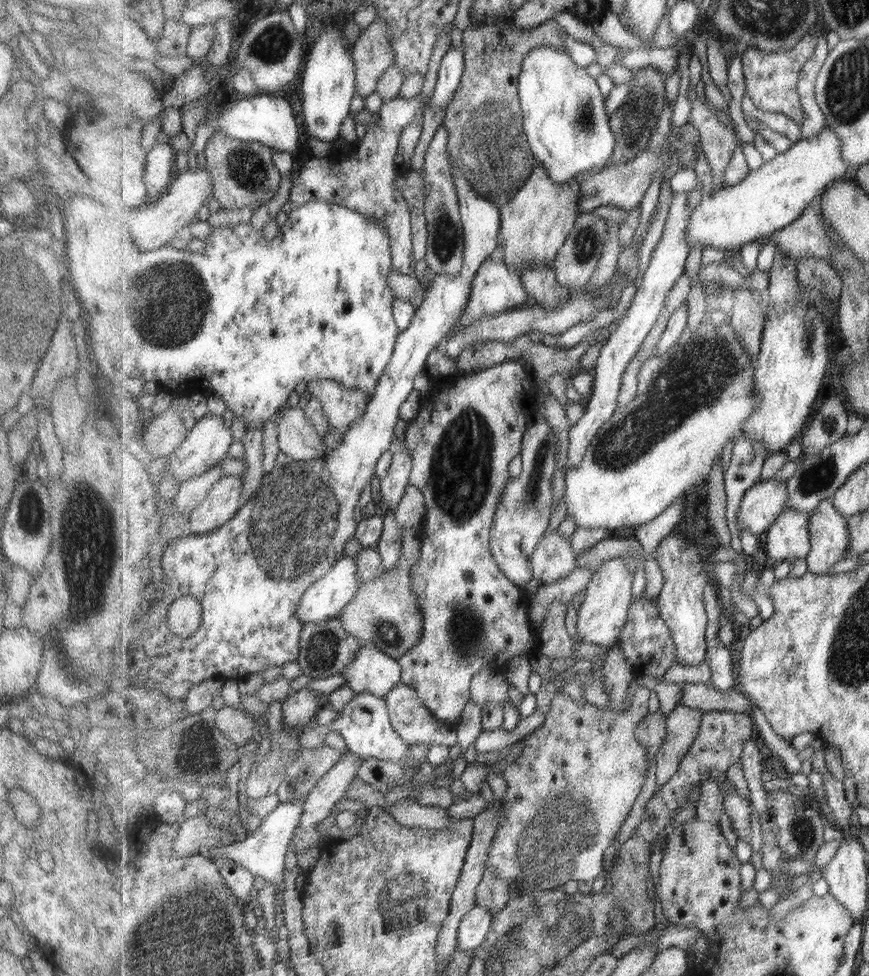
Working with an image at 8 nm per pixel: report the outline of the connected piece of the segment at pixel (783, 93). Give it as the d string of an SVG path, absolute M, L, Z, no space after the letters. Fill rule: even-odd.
M809 32L791 50L781 48L781 50L775 50L775 52L767 52L767 50L759 50L755 46L747 47L742 53L747 95L753 100L755 106L759 107L759 110L786 114L799 124L803 123L805 108L803 108L798 90L799 75L801 75L805 63L814 55L818 44L818 35Z

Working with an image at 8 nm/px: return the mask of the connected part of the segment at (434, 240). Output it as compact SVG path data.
M441 124L430 142L424 157L423 170L425 172L425 212L427 222L427 251L424 259L436 275L445 273L457 274L463 268L465 257L465 238L463 238L463 223L461 222L461 209L457 200L457 189L451 173L451 159L448 151L448 128Z

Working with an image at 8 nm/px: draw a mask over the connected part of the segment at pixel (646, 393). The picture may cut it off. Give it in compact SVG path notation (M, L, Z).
M705 318L695 331L686 328L684 332L679 333L682 337L679 343L666 355L658 356L655 354L643 362L639 374L637 374L637 392L635 398L626 406L617 409L614 416L601 427L597 436L592 440L591 445L587 447L585 456L581 459L579 467L571 467L566 474L566 493L564 502L566 504L566 518L571 516L577 526L581 528L609 528L610 531L616 528L632 527L636 528L639 524L655 520L661 512L665 512L675 500L684 496L689 496L696 486L701 482L707 482L715 461L721 457L723 448L729 439L734 440L743 433L743 424L755 413L758 408L756 397L754 396L754 368L753 361L744 352L741 342L735 333L735 328L727 321L718 326L711 326Z

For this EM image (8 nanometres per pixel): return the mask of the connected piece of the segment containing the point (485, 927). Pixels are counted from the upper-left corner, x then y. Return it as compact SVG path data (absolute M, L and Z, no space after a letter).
M477 906L463 917L458 936L461 951L469 951L473 956L476 954L477 948L491 932L494 915L489 908Z

